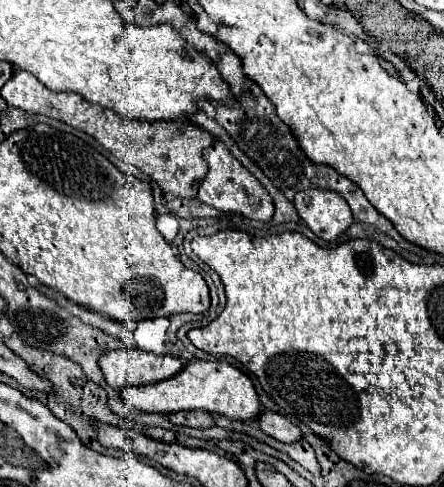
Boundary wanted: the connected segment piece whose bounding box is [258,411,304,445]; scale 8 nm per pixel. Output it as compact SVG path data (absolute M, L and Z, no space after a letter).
M264 411L262 417L258 419L258 423L260 423L260 427L262 427L264 433L276 437L276 439L282 441L282 443L288 443L288 445L290 445L290 443L304 441L300 427L294 425L294 423L290 423L288 419L284 419L284 417L278 415L278 413Z

